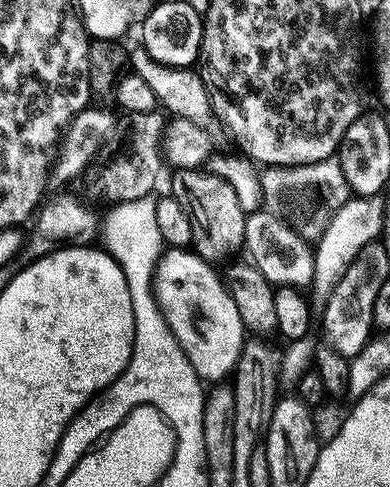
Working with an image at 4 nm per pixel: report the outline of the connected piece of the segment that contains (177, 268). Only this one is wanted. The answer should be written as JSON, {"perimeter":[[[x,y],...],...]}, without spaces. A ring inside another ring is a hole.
{"perimeter":[[[169,248],[157,261],[157,268],[153,271],[153,297],[157,300],[157,308],[164,312],[167,326],[171,326],[171,334],[183,346],[183,354],[191,362],[198,376],[205,382],[219,382],[230,375],[237,365],[241,347],[245,345],[247,333],[243,322],[239,318],[239,310],[231,298],[229,289],[218,286],[219,276],[215,273],[214,265],[208,263],[202,256],[192,250],[183,248]]]}

